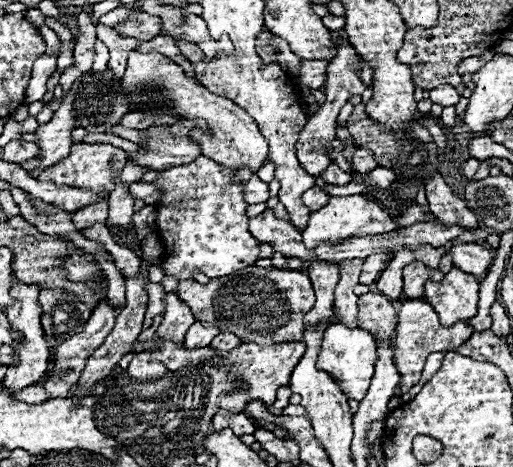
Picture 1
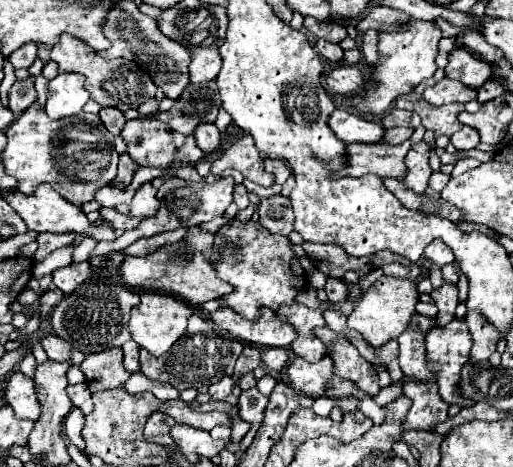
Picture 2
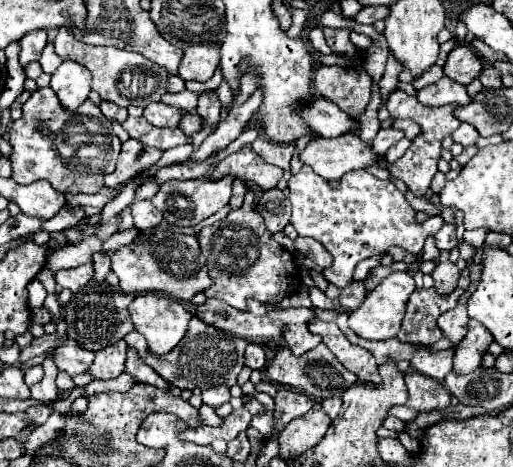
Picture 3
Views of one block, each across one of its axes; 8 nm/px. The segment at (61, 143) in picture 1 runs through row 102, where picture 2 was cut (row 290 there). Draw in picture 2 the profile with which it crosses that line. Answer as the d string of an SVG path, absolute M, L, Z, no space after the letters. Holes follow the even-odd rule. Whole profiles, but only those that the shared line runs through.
M80 262L80 264L70 264L64 268L58 268L52 272L54 276L54 284L58 290L62 290L64 294L70 294L76 290L78 284L82 284L88 276L90 276L90 262Z

